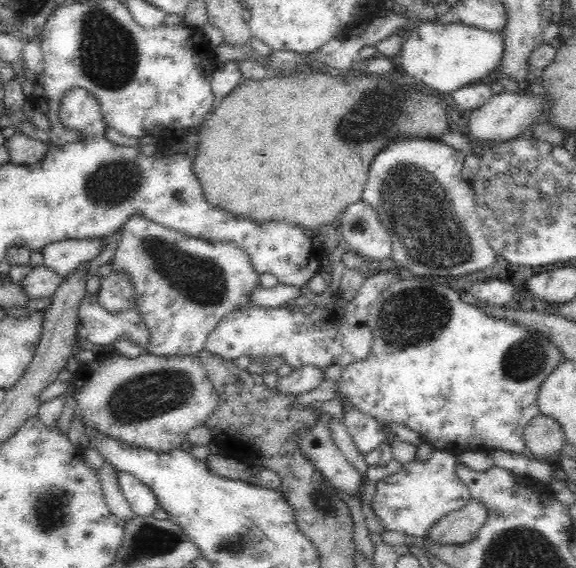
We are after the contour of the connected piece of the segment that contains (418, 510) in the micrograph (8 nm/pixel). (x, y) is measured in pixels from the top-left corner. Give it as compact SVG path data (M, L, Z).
M432 449L426 461L404 464L397 473L378 480L371 507L385 529L417 538L425 537L439 518L466 506L471 499L470 490L455 472L457 463L454 454Z

